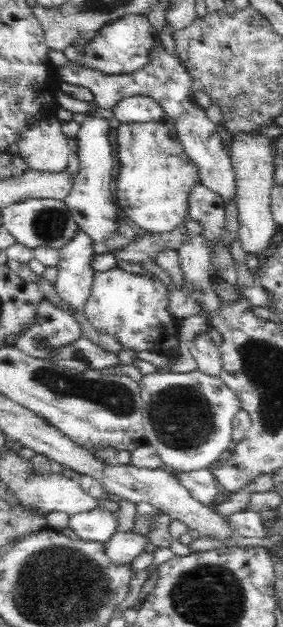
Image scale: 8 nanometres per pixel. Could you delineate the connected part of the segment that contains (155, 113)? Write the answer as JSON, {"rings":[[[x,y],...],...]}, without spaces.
{"rings":[[[146,95],[127,97],[119,101],[112,114],[121,124],[165,120],[165,108]]]}

